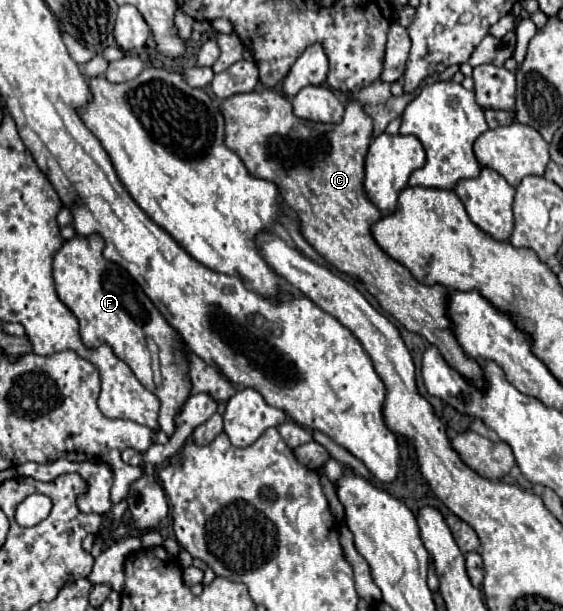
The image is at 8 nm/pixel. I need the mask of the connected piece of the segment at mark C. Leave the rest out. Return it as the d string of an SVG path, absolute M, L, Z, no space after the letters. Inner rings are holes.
M270 89L232 95L230 99L224 99L220 111L226 121L226 147L240 155L254 177L264 177L276 183L284 203L296 211L304 239L338 271L360 279L386 313L400 321L408 331L426 337L460 375L482 387L484 375L478 361L462 351L450 331L450 321L446 317L448 289L442 285L430 287L418 283L404 265L378 247L370 233L372 201L366 197L362 181L372 119L364 113L362 105L358 101L348 103L342 123L328 123L326 131L320 123L298 119L292 113L292 103Z

